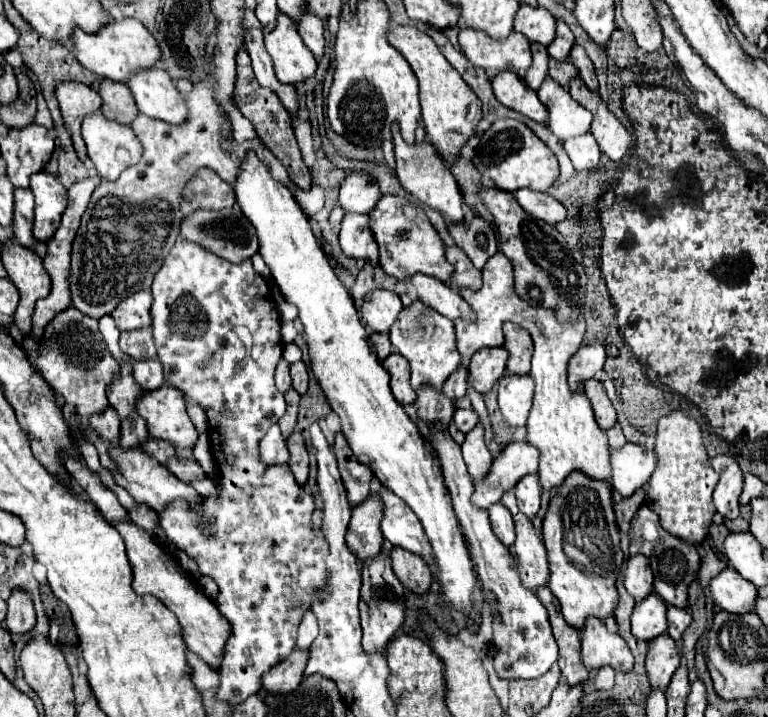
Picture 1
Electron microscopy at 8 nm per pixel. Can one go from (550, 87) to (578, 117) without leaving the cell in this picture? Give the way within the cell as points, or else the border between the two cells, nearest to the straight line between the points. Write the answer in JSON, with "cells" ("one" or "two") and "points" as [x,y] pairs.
{"cells":"one","points":[[564,104]]}

